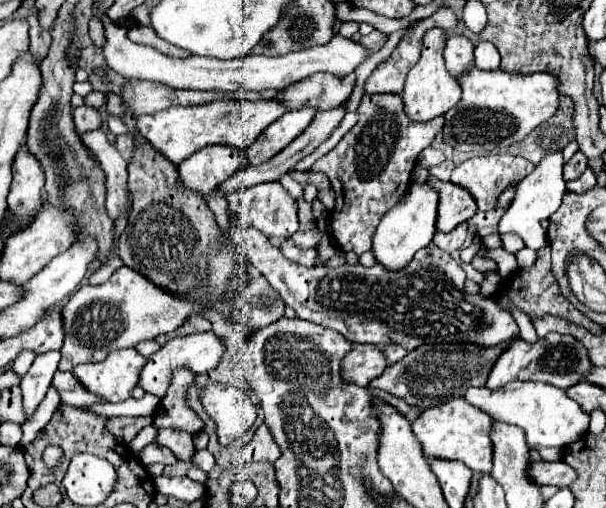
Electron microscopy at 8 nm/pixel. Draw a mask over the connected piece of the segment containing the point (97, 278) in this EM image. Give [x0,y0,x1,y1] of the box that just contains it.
[88,256,120,284]

